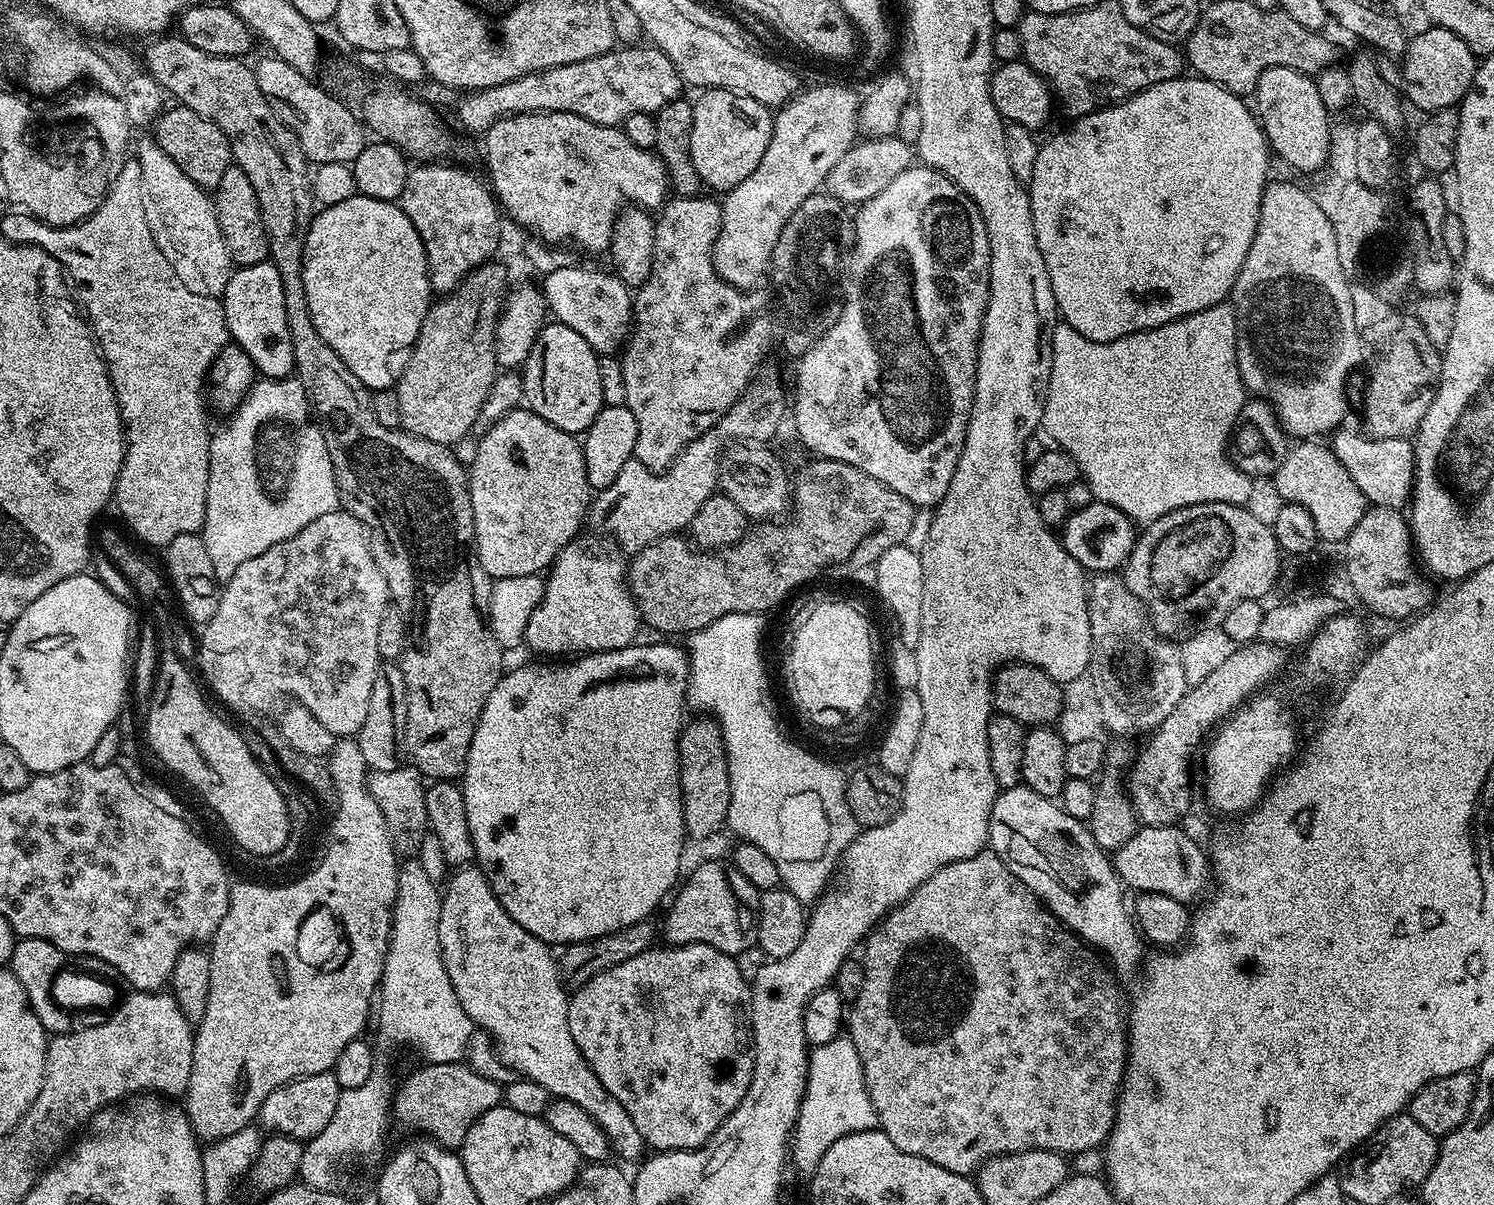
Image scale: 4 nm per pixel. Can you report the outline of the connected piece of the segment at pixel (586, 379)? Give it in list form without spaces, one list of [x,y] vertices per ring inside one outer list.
[[[559,322],[545,323],[522,366],[523,403],[534,414],[546,418],[550,426],[558,426],[558,430],[573,434],[587,432],[601,408],[605,407],[598,375],[599,361],[600,356],[590,343],[570,326]]]

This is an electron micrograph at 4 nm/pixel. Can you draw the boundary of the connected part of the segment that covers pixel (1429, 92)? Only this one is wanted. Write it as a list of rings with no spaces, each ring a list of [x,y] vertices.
[[[1428,26],[1425,32],[1411,37],[1408,50],[1402,57],[1406,100],[1409,105],[1421,108],[1421,113],[1437,112],[1443,108],[1456,108],[1472,88],[1472,79],[1478,67],[1478,58],[1454,34],[1445,28]]]

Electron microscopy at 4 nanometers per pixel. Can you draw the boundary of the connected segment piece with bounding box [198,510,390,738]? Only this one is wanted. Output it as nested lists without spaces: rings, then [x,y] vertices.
[[[337,510],[330,514],[322,514],[322,518],[314,518],[314,522],[310,522],[310,526],[306,526],[302,530],[298,530],[298,534],[270,546],[270,550],[262,550],[262,554],[258,554],[258,558],[250,558],[246,562],[242,562],[242,566],[238,566],[238,570],[234,570],[234,578],[223,581],[218,610],[214,614],[214,618],[210,618],[207,624],[203,625],[201,632],[204,633],[198,636],[198,644],[208,644],[208,648],[216,648],[216,652],[240,652],[240,656],[244,656],[244,660],[248,660],[248,664],[252,664],[252,672],[260,672],[260,676],[268,676],[268,680],[272,680],[272,684],[276,684],[276,688],[288,688],[288,692],[296,692],[299,699],[304,700],[304,703],[308,704],[308,708],[315,712],[314,718],[318,718],[318,722],[324,723],[333,736],[352,738],[364,725],[370,708],[370,694],[374,690],[374,678],[382,667],[378,654],[378,630],[382,626],[384,613],[389,611],[389,608],[390,597],[386,578],[382,578],[382,570],[378,570],[378,562],[374,562],[374,554],[368,545],[368,533],[364,531],[362,522],[358,522],[358,518],[354,518],[354,514]]]

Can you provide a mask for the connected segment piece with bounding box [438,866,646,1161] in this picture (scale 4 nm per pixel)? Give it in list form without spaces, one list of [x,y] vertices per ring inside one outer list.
[[[479,866],[455,869],[447,884],[440,902],[438,942],[462,1010],[477,1029],[492,1037],[503,1064],[515,1068],[523,1079],[546,1086],[549,1097],[582,1106],[606,1134],[611,1155],[617,1156],[617,1161],[639,1161],[646,1145],[638,1126],[634,1126],[622,1102],[598,1082],[598,1074],[574,1046],[568,1021],[570,996],[553,949],[534,938],[530,930],[522,930],[506,914]]]

